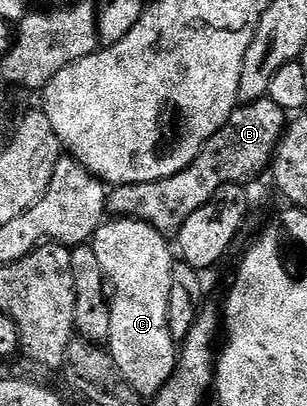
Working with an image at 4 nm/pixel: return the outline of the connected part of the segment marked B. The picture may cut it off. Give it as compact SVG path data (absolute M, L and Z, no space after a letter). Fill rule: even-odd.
M268 99L263 101L251 101L238 104L232 115L227 119L227 123L211 138L199 151L199 155L183 171L171 175L167 179L159 179L151 183L131 183L130 185L114 185L107 193L107 209L114 218L136 217L137 220L155 227L160 233L175 235L219 191L219 187L224 185L240 185L250 183L261 172L270 168L273 155L277 151L277 145L287 128L286 110L279 108L274 101Z

